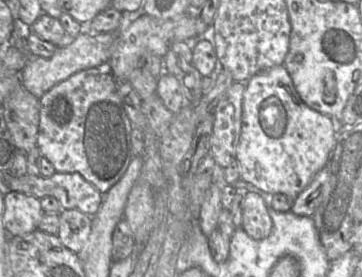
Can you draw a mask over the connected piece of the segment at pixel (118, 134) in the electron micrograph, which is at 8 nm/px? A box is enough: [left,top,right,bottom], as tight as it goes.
[37,67,132,194]

